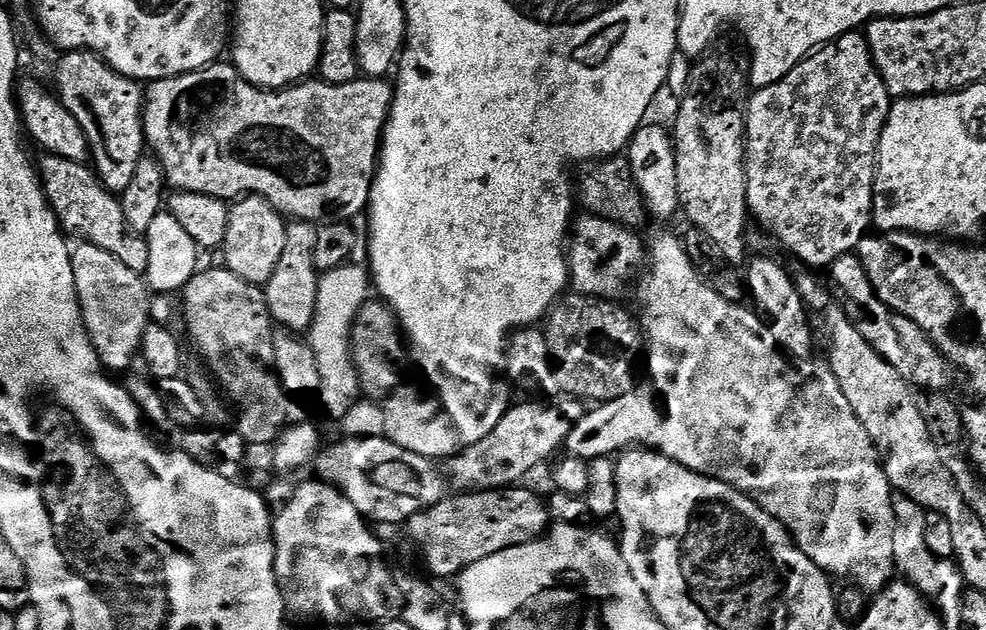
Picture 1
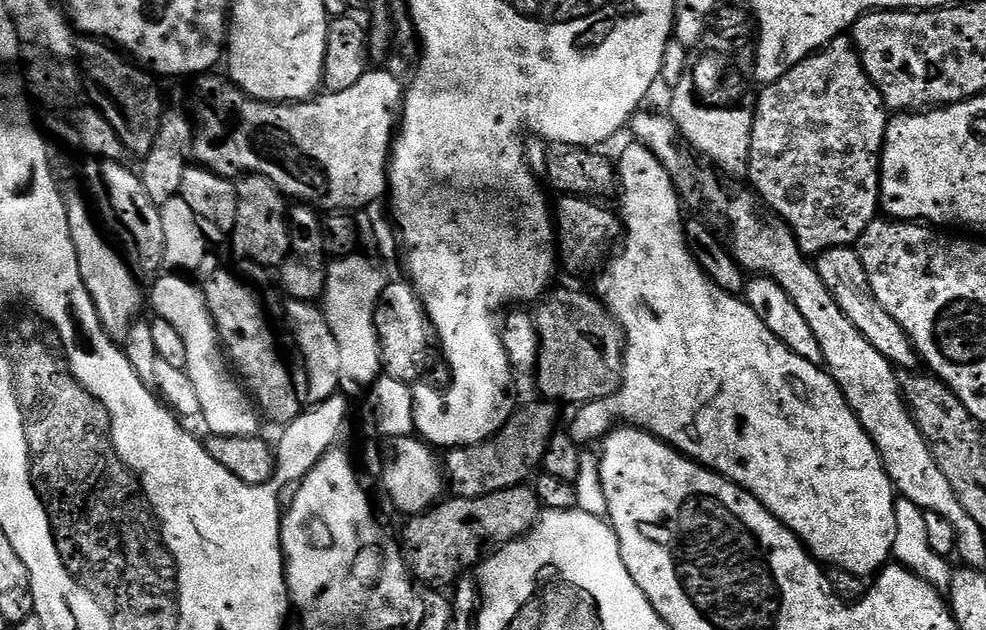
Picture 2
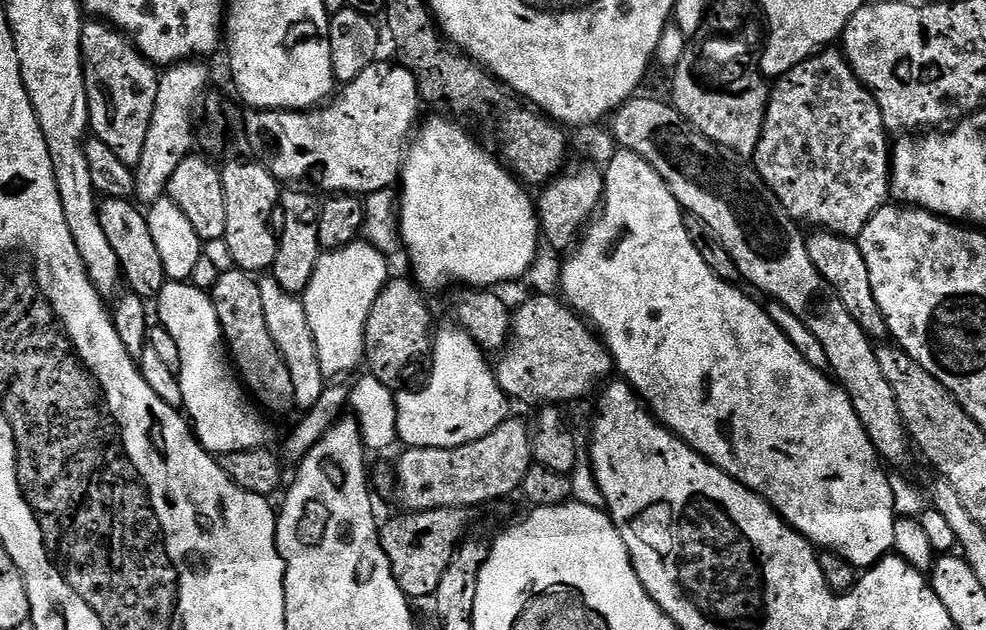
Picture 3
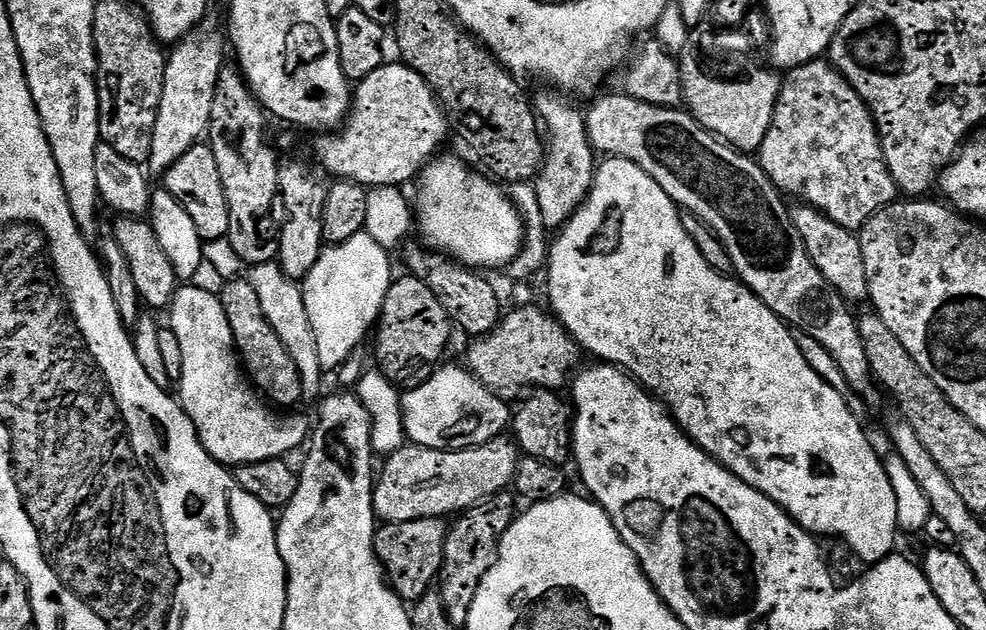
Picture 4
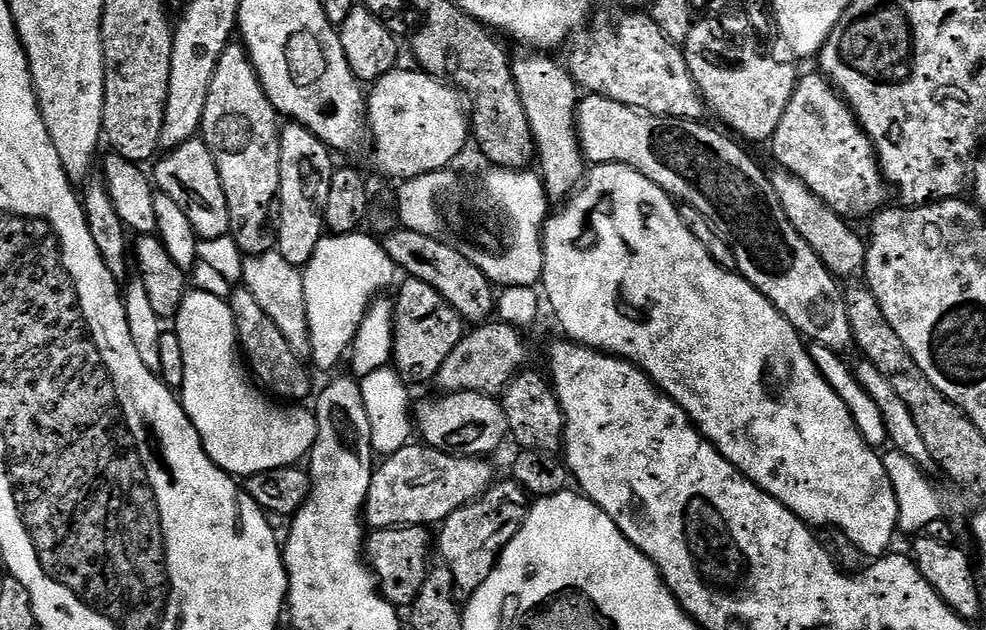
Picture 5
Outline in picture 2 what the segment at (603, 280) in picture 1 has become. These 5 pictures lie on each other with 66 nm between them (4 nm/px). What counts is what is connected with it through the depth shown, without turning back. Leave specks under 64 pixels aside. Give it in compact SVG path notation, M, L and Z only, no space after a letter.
M564 194L559 199L560 201L557 204L555 201L554 204L554 224L558 229L558 256L562 261L562 268L564 264L565 270L568 272L593 271L592 273L595 273L609 259L608 247L615 240L617 243L621 239L621 217L617 213L615 216L610 209L603 208L600 205L603 203L587 196Z

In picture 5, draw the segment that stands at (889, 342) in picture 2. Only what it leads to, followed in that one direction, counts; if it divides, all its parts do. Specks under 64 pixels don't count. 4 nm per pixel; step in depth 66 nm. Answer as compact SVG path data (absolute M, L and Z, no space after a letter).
M776 170L771 173L770 179L774 186L774 194L778 194L778 202L782 202L782 210L786 210L786 218L790 218L790 226L802 234L802 238L820 255L820 261L827 266L828 271L837 278L844 276L859 277L864 271L864 259L868 253L865 237L859 236L851 228L849 221L834 211L806 182L794 178L789 172Z

